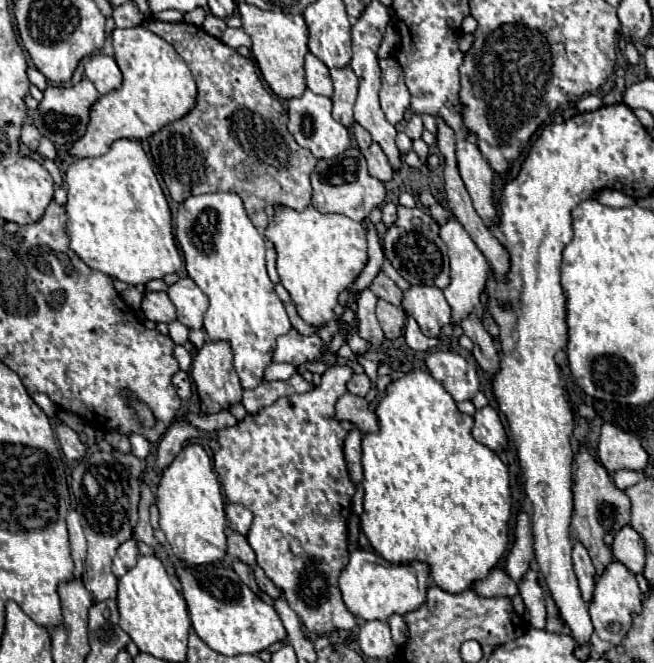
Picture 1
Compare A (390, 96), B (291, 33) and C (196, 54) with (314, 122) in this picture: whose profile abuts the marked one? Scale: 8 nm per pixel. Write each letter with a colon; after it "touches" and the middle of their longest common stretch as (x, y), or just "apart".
A: apart
B: touches (297, 96)
C: touches (294, 137)

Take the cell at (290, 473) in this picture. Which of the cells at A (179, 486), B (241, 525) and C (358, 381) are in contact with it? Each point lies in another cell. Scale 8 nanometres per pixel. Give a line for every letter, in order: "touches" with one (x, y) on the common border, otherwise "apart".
A: touches (219, 480)
B: touches (246, 509)
C: touches (347, 381)

